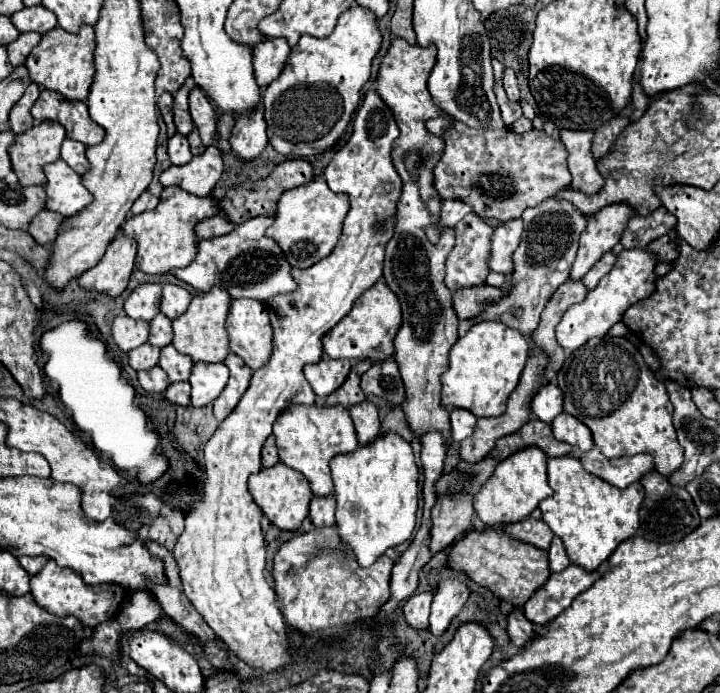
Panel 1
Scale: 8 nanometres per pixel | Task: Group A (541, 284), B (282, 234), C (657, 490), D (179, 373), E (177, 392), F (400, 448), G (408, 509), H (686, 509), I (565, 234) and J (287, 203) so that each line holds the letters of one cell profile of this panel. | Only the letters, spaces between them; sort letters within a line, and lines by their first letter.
A I
B J
C H
D
E
F G

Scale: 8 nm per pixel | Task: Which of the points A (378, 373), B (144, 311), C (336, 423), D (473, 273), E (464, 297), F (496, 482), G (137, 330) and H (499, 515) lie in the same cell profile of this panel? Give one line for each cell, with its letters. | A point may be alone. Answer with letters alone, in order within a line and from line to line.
A
B
C
D
E
F H
G

